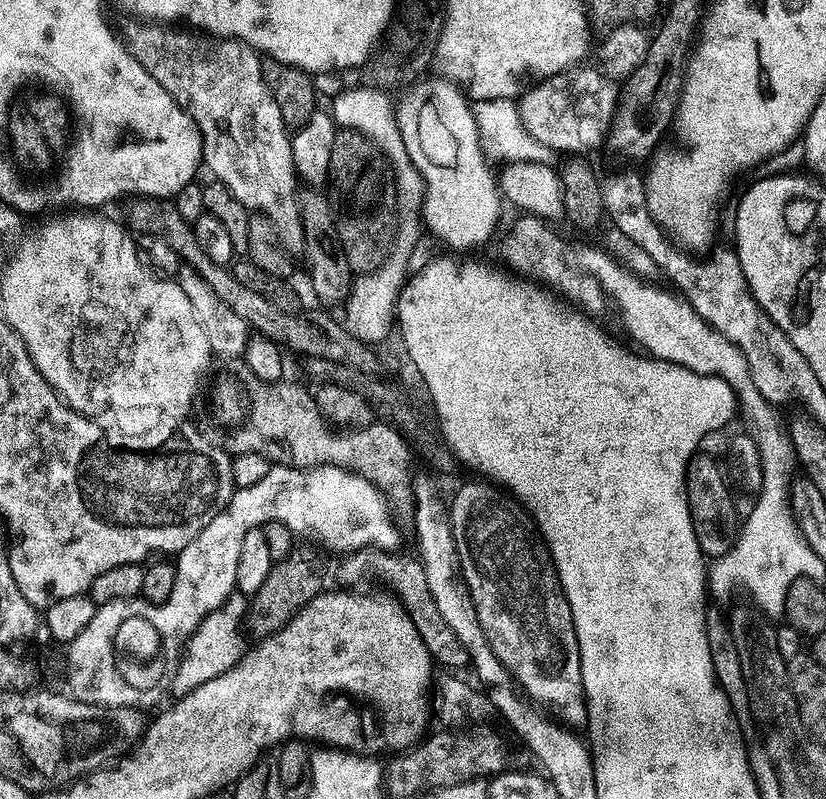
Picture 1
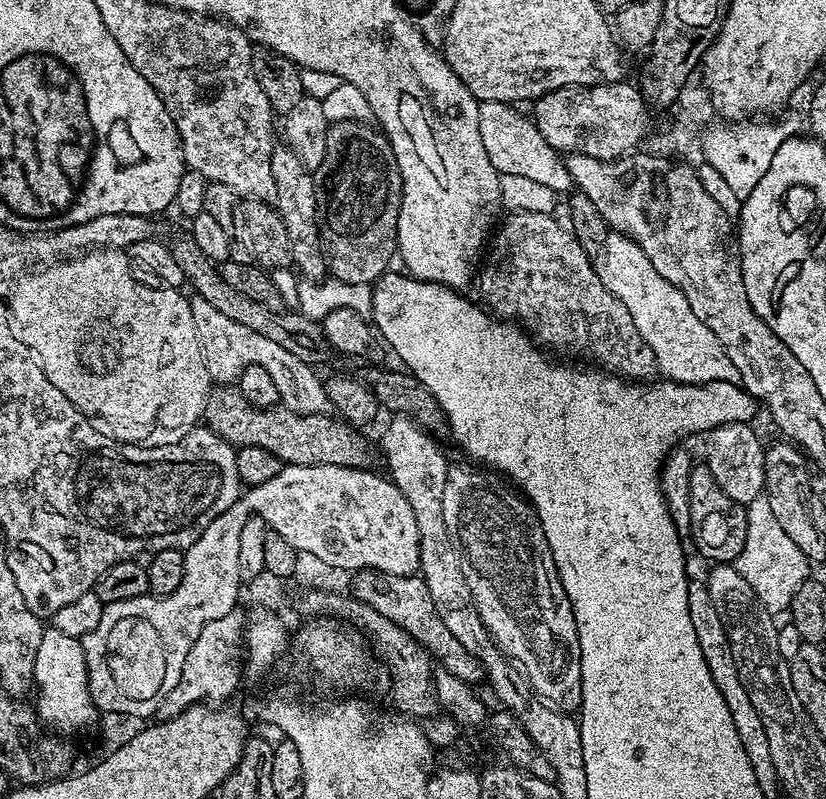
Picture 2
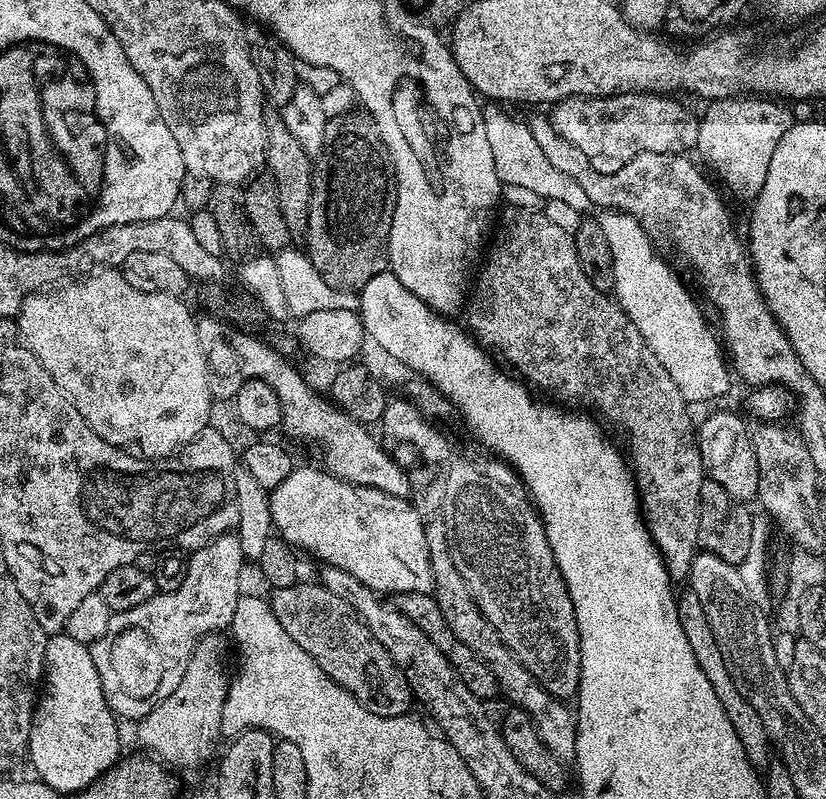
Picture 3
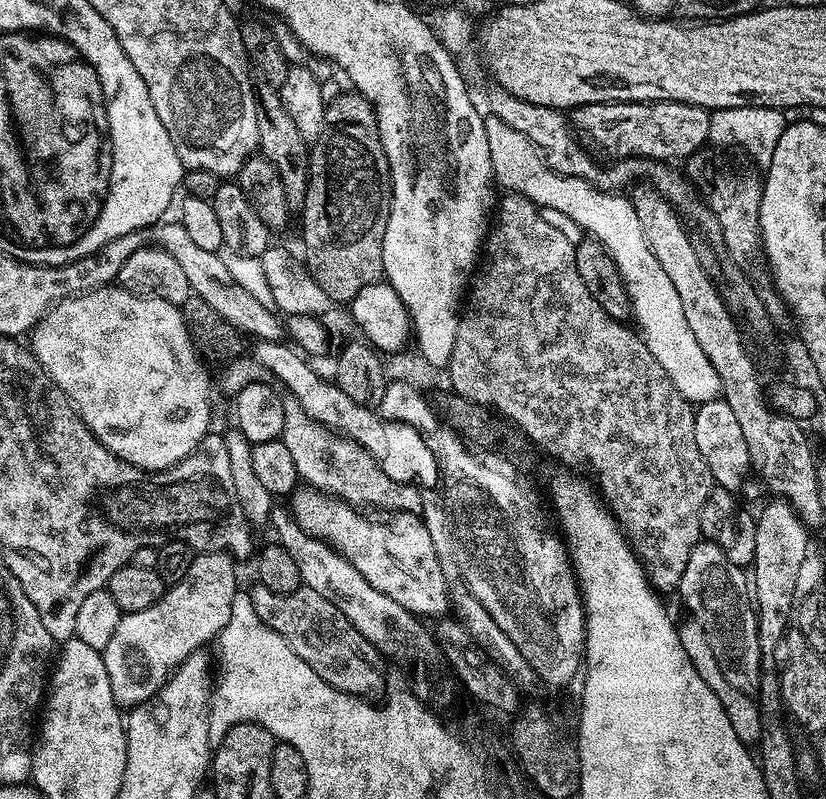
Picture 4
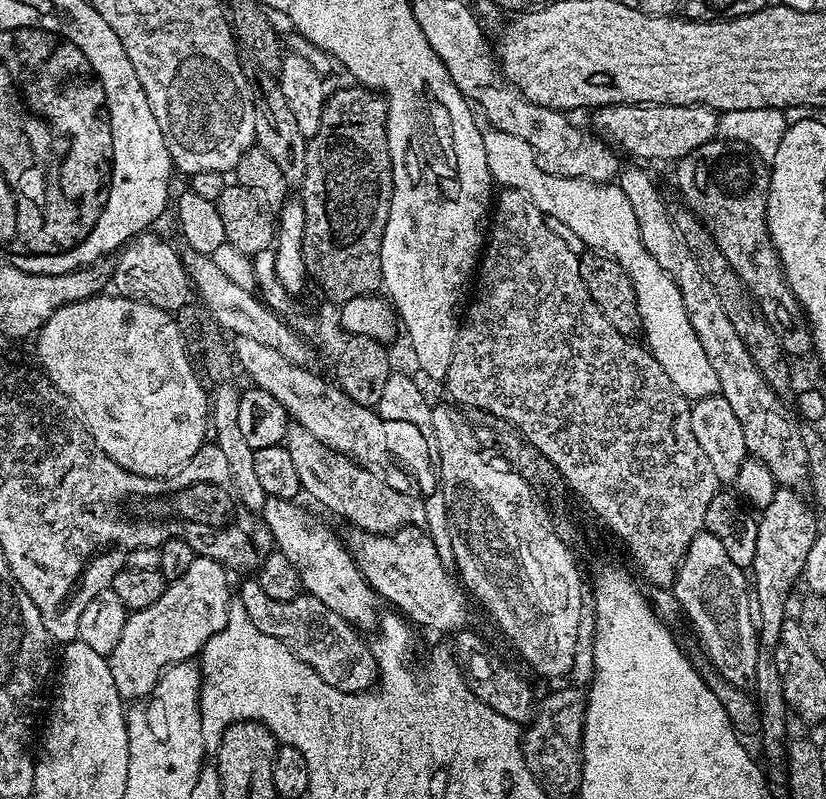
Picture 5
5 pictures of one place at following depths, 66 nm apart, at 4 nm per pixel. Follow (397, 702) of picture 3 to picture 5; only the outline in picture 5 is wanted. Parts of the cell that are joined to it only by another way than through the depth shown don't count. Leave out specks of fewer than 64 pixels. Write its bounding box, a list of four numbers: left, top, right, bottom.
[238,578,379,693]

